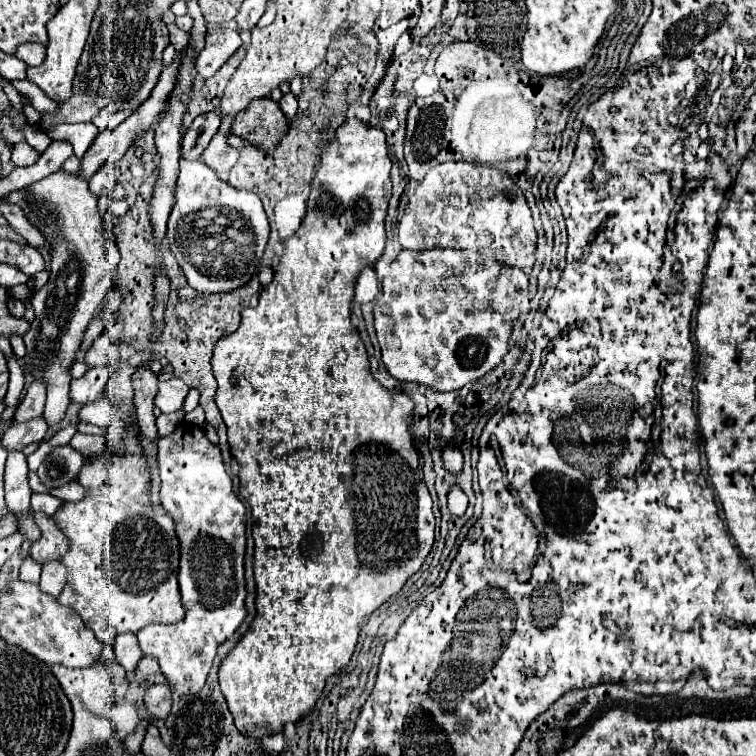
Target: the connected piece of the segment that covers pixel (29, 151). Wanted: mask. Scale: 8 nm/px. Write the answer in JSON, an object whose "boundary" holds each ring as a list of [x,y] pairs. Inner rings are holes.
{"boundary":[[[20,142],[20,144],[14,144],[14,150],[12,150],[12,162],[18,164],[18,166],[32,166],[36,160],[38,160],[40,152],[34,150],[32,146],[28,146],[26,142]]]}

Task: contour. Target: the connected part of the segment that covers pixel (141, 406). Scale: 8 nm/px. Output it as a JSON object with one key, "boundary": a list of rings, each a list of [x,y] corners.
{"boundary":[[[138,366],[136,372],[132,374],[132,388],[134,388],[134,404],[136,404],[140,430],[146,438],[154,440],[158,434],[152,410],[154,410],[154,396],[158,390],[158,378],[150,368]]]}

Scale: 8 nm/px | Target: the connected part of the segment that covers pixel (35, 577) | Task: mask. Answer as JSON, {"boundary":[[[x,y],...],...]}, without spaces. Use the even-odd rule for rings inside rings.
{"boundary":[[[26,554],[22,566],[20,566],[20,578],[24,578],[26,582],[38,582],[40,580],[40,570],[42,570],[42,564],[36,562],[30,554]]]}

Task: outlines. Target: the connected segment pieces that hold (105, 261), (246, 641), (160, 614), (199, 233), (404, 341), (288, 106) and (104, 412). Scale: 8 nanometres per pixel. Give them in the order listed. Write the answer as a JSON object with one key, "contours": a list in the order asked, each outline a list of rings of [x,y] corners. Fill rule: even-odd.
{"contours":[[[[58,170],[34,186],[4,196],[4,200],[14,202],[28,212],[28,220],[42,228],[52,244],[50,280],[32,296],[36,320],[24,334],[24,362],[28,372],[46,384],[48,396],[44,420],[48,426],[56,426],[64,418],[70,404],[70,366],[76,360],[76,352],[80,350],[88,322],[96,316],[106,292],[114,284],[120,252],[116,238],[106,230],[104,218],[98,214],[98,196],[88,190],[86,180],[76,178],[74,174]]],[[[348,118],[340,124],[326,146],[320,152],[318,172],[310,184],[310,196],[306,202],[306,218],[294,236],[282,242],[284,254],[280,264],[274,272],[274,280],[262,288],[260,302],[256,308],[242,310],[242,322],[236,332],[220,338],[212,352],[212,370],[218,382],[216,390],[216,404],[222,412],[224,424],[228,428],[228,444],[234,460],[240,466],[240,492],[246,496],[252,508],[252,538],[254,538],[254,578],[256,578],[256,618],[250,624],[248,632],[242,640],[228,652],[222,660],[218,678],[222,694],[228,702],[228,708],[234,716],[236,728],[242,734],[252,738],[262,738],[268,734],[276,734],[282,730],[286,722],[296,722],[310,712],[320,698],[326,678],[340,674],[356,648],[358,634],[362,626],[368,622],[368,616],[382,606],[390,596],[402,590],[404,582],[420,570],[422,562],[426,560],[432,544],[434,544],[434,514],[432,514],[432,498],[422,478],[420,468],[420,454],[414,446],[414,438],[410,432],[412,426],[412,410],[414,402],[404,392],[388,392],[382,388],[370,374],[370,362],[366,356],[366,348],[350,322],[350,304],[354,298],[354,284],[358,274],[370,266],[372,262],[364,258],[380,258],[386,244],[384,232],[384,218],[386,208],[392,196],[392,182],[390,182],[390,156],[384,140],[384,132],[370,124],[360,122],[358,118]]],[[[134,432],[124,436],[126,454],[124,458],[108,458],[110,484],[102,488],[88,490],[88,496],[80,502],[64,502],[58,512],[52,516],[58,528],[70,540],[70,550],[60,560],[68,568],[68,582],[78,590],[86,600],[90,600],[108,620],[110,626],[122,632],[138,632],[148,624],[174,624],[184,618],[184,608],[180,604],[180,590],[176,582],[178,570],[178,542],[176,532],[172,530],[172,518],[162,506],[152,506],[148,498],[150,476],[142,448]]],[[[180,158],[174,206],[168,218],[168,246],[198,292],[230,292],[244,286],[264,254],[270,226],[260,198],[222,182],[204,162]]],[[[402,250],[382,276],[380,292],[374,300],[374,328],[382,362],[396,380],[426,384],[438,392],[452,392],[474,384],[498,366],[508,352],[512,322],[520,314],[518,308],[524,296],[528,296],[528,276],[520,268],[484,258],[476,250]]],[[[292,92],[284,94],[284,96],[280,98],[280,108],[284,110],[284,114],[286,114],[286,118],[288,118],[288,120],[290,120],[290,118],[294,118],[294,114],[296,114],[296,108],[298,108],[296,96],[294,96]]],[[[98,398],[98,400],[88,402],[86,406],[82,406],[80,422],[92,422],[92,424],[108,428],[112,418],[114,418],[114,414],[116,414],[116,410],[114,410],[112,402],[106,400],[106,398]]]]}

